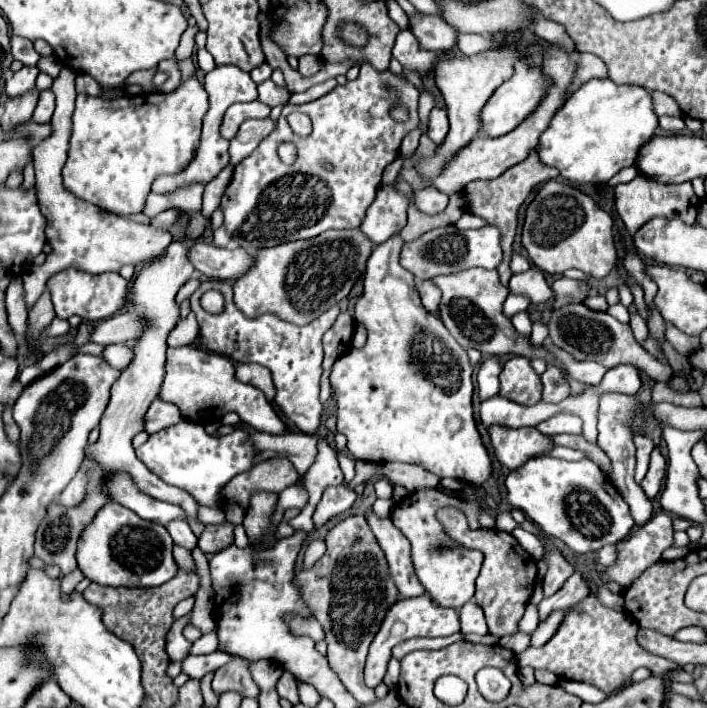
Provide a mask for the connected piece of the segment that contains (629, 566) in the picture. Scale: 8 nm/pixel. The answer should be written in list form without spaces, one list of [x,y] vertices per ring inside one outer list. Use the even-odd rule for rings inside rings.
[[[658,513],[648,523],[644,523],[642,527],[636,527],[628,539],[622,539],[620,543],[616,543],[618,559],[616,559],[614,565],[606,567],[606,581],[618,583],[618,585],[622,585],[626,589],[628,583],[632,583],[652,563],[660,561],[662,553],[668,547],[674,545],[674,537],[672,535],[674,535],[674,527],[672,527],[672,517],[668,513]]]

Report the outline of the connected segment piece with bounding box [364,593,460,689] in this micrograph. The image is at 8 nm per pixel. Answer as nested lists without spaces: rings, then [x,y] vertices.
[[[426,593],[420,595],[420,597],[412,597],[412,599],[398,599],[388,609],[388,615],[384,617],[384,623],[380,625],[380,631],[376,633],[376,637],[370,645],[370,653],[368,653],[366,669],[364,669],[366,685],[370,689],[376,689],[376,685],[382,683],[382,679],[386,675],[388,661],[392,657],[392,647],[398,645],[400,641],[406,641],[406,639],[412,639],[412,637],[448,637],[448,635],[458,633],[458,631],[460,631],[460,621],[458,621],[458,611],[456,609],[436,605]]]

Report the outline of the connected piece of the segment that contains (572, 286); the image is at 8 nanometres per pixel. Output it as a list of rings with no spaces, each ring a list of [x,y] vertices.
[[[566,277],[556,279],[552,289],[556,293],[554,307],[566,305],[566,303],[582,303],[588,295],[588,285],[584,281],[574,281],[574,279],[566,279]]]

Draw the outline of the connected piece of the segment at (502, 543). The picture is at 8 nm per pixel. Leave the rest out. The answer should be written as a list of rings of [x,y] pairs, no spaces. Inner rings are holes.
[[[453,507],[439,509],[436,516],[449,537],[462,543],[464,547],[478,549],[484,553],[482,571],[476,579],[474,601],[482,607],[490,633],[496,637],[516,633],[518,621],[522,619],[526,603],[534,589],[534,579],[536,579],[536,571],[538,571],[536,563],[530,559],[530,555],[526,551],[518,553],[518,543],[516,543],[516,539],[512,539],[510,533],[504,533],[498,529],[471,530],[465,515]]]

